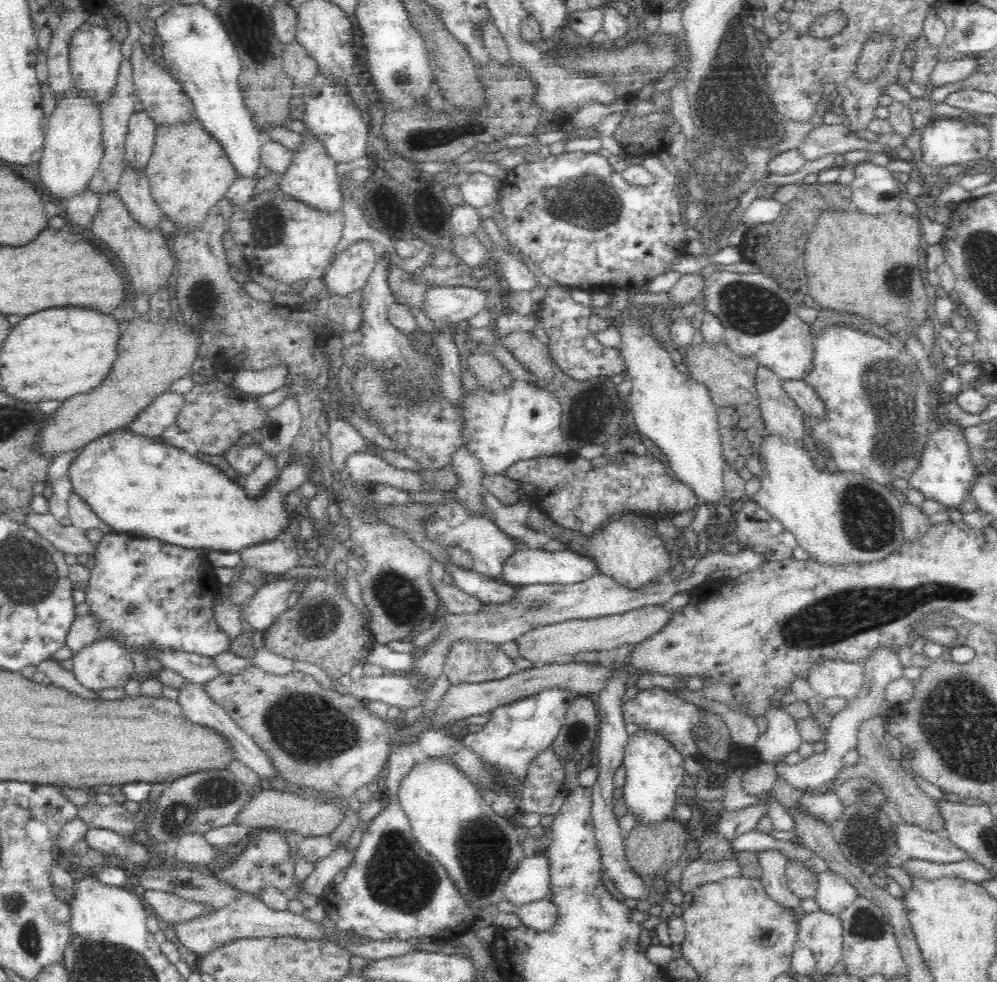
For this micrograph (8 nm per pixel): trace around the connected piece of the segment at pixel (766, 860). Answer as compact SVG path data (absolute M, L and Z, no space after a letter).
M762 850L757 852L763 875L759 878L762 889L774 903L794 911L796 921L800 922L805 912L800 906L800 899L788 888L785 868L789 859L780 851Z

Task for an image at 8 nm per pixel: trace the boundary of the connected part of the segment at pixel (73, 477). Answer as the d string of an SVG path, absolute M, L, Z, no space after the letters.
M124 430L108 432L83 446L74 456L74 460L69 462L67 475L70 477L73 493L80 496L94 515L98 515L98 519L112 527L114 532L142 538L158 538L164 543L181 548L240 552L248 546L279 539L288 528L291 515L284 510L284 497L307 481L310 470L310 465L306 465L298 457L289 461L268 490L262 490L256 500L248 500L242 485L224 475L218 467L200 462L196 454L166 445L160 438L138 436Z

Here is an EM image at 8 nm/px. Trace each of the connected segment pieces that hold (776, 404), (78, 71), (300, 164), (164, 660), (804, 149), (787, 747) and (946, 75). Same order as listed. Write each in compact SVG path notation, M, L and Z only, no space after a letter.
M759 366L756 388L761 398L761 417L766 435L778 435L786 443L802 443L802 410L786 395L778 375Z
M88 22L83 23L71 36L69 43L69 66L71 72L71 84L83 96L101 106L114 96L114 86L118 84L118 73L123 56L121 43L114 38L107 28L92 26Z
M308 132L304 137L305 141L294 154L288 172L281 176L280 188L282 192L322 213L342 211L343 196L340 192L335 161L327 156L326 149L322 147L322 143L314 135Z
M170 650L159 654L157 659L163 664L164 669L175 670L186 681L200 686L222 674L212 657L200 654Z
M823 124L811 130L798 148L806 161L814 161L827 155L844 154L849 150L868 150L886 152L886 139L883 142L868 142L858 135L850 133L844 124Z
M770 707L769 711L765 714L768 718L768 730L761 734L756 741L756 744L752 747L755 758L760 758L762 763L774 762L774 760L780 760L782 756L790 754L790 752L796 752L802 744L802 736L796 729L796 721L793 717L787 713L784 708Z
M961 55L948 62L937 64L930 81L934 87L961 82L974 76L978 72L978 68L980 68L980 63L977 58Z

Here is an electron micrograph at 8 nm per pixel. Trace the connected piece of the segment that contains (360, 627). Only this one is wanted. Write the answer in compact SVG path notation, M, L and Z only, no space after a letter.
M308 579L296 604L284 612L263 631L265 649L293 661L316 664L332 680L349 674L353 666L362 663L374 641L368 630L368 619L342 593L334 582Z

